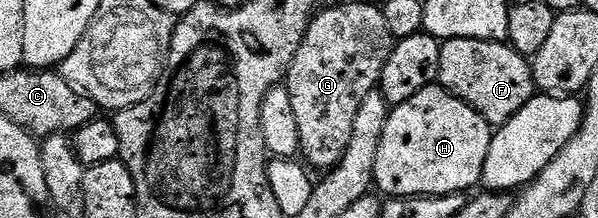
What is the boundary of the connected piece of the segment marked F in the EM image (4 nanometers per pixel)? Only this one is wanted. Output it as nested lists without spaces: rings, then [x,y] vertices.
[[[454,38],[441,43],[442,62],[438,62],[439,87],[451,96],[466,102],[486,122],[499,126],[510,122],[526,102],[537,95],[532,65],[529,57],[518,54],[511,44],[498,40],[475,40],[474,38]]]

